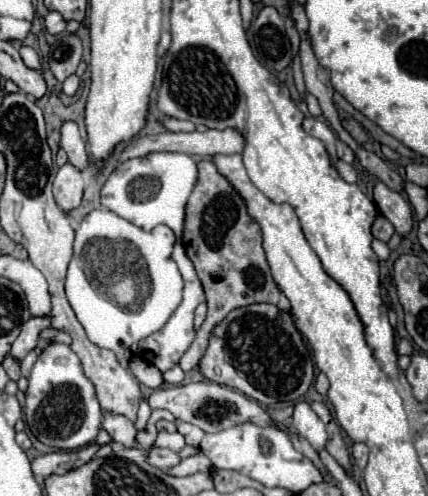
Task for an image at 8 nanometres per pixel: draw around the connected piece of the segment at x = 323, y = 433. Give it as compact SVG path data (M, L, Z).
M297 402L295 412L293 412L293 426L299 436L307 438L309 444L319 452L325 448L327 442L327 430L321 418L311 410L307 402Z

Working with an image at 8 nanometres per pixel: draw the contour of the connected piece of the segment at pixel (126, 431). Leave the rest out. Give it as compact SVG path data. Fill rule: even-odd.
M105 414L103 418L103 428L111 434L111 438L127 448L135 448L137 446L137 428L131 420L127 420L125 416L113 416L113 414Z

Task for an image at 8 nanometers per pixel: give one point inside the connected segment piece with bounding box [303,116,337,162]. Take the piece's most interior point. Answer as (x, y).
(316, 127)

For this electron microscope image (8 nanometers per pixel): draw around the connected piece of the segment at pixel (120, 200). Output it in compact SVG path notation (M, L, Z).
M153 152L141 158L121 162L101 188L101 204L133 222L135 226L151 232L157 226L171 226L175 234L184 227L187 198L197 182L197 162L179 152Z

